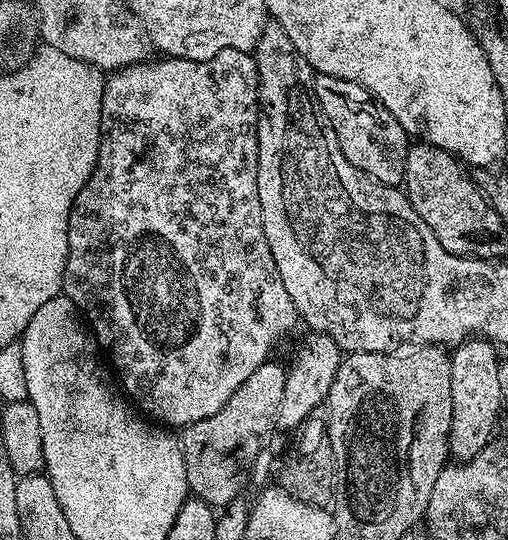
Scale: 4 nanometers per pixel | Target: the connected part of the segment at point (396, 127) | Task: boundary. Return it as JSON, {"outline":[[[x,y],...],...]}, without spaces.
{"outline":[[[324,73],[315,78],[315,94],[319,109],[327,116],[337,135],[337,143],[341,143],[345,159],[349,159],[353,167],[374,181],[402,186],[405,181],[403,168],[407,162],[409,138],[401,123],[389,115],[387,108],[379,104],[365,87]]]}

